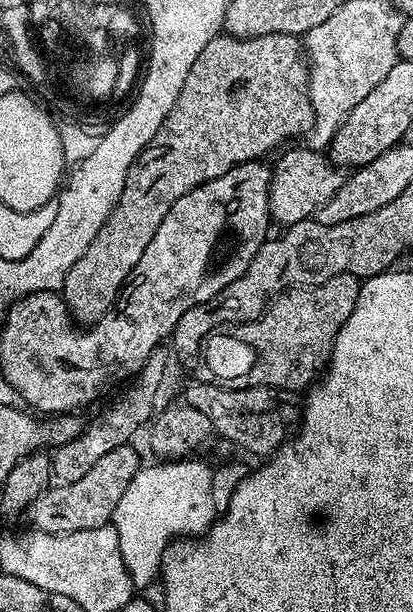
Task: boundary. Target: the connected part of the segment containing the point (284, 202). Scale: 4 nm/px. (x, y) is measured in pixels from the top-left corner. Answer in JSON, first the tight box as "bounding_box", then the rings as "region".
{"bounding_box":[269,144,345,228],"region":[[[299,144],[296,150],[284,149],[276,162],[273,162],[271,171],[271,187],[269,188],[269,208],[271,217],[276,223],[280,222],[280,227],[286,228],[306,222],[341,188],[345,177],[344,171],[331,161],[326,153],[308,148]]]}

